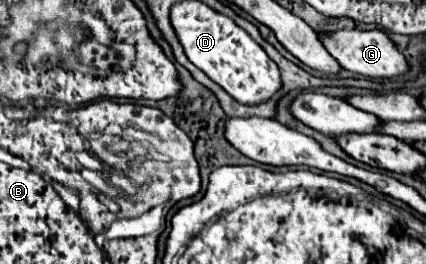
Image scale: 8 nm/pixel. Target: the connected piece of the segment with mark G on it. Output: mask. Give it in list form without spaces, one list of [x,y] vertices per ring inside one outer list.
[[[343,29],[333,33],[319,35],[323,45],[327,45],[327,51],[339,61],[339,65],[351,73],[369,77],[369,79],[391,79],[397,75],[405,75],[409,71],[409,63],[403,55],[403,51],[391,41],[391,37],[385,31],[373,29],[373,31],[359,31],[359,29]]]

